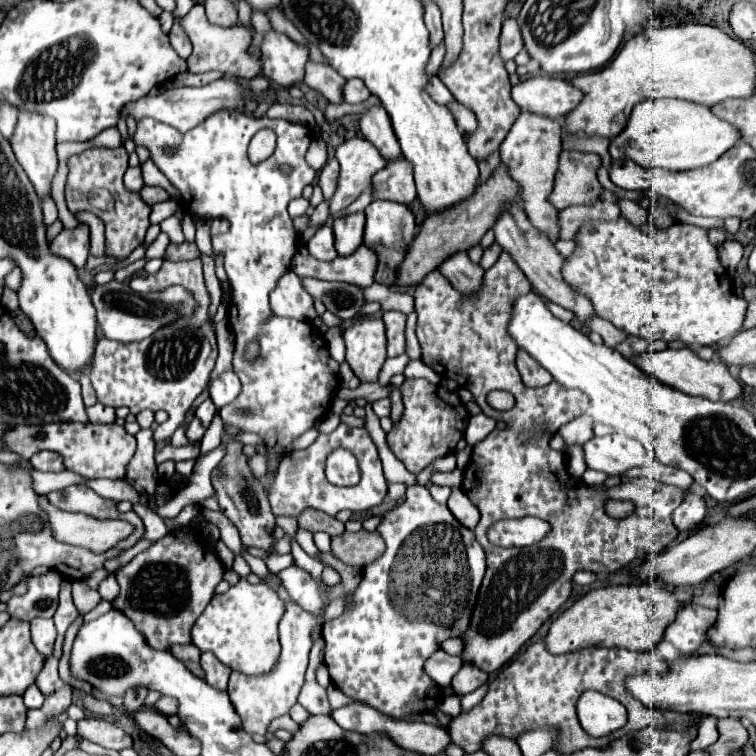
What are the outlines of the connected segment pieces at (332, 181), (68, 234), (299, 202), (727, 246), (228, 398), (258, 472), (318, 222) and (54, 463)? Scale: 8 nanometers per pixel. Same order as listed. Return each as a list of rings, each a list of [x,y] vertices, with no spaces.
[[[332,158],[326,162],[326,166],[320,170],[318,174],[318,186],[322,188],[322,194],[326,200],[332,198],[334,190],[336,190],[336,178],[338,178],[338,172],[340,172],[340,166],[338,166],[338,160]]]
[[[80,224],[74,230],[62,230],[50,244],[50,252],[66,258],[68,262],[72,262],[78,270],[82,270],[86,266],[88,260],[88,226]]]
[[[294,198],[290,204],[288,204],[288,212],[290,212],[290,216],[294,218],[294,216],[302,216],[304,212],[306,212],[306,208],[308,208],[310,204],[308,204],[308,200],[306,198]]]
[[[724,242],[718,248],[718,256],[720,256],[724,268],[734,270],[738,266],[738,262],[742,260],[742,256],[744,256],[744,248],[742,248],[740,242]]]
[[[232,370],[222,372],[218,378],[210,382],[210,400],[216,404],[216,408],[230,404],[238,394],[240,394],[240,380]]]
[[[254,454],[248,458],[248,466],[252,468],[252,474],[260,480],[266,474],[266,458],[262,454]]]
[[[324,200],[322,204],[316,206],[314,214],[310,216],[310,220],[308,220],[308,228],[320,228],[320,226],[324,226],[326,222],[328,222],[328,202]]]
[[[48,450],[38,452],[36,456],[32,456],[30,464],[36,470],[42,470],[42,472],[62,472],[62,470],[66,470],[62,456],[58,452],[48,452]]]

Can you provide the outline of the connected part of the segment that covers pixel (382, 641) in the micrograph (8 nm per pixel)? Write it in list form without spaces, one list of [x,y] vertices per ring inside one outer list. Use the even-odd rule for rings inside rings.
[[[366,406],[366,430],[378,446],[380,460],[384,464],[386,480],[406,484],[404,504],[390,510],[378,524],[378,532],[386,542],[386,552],[364,568],[364,576],[358,588],[352,594],[350,608],[344,610],[334,620],[328,620],[322,626],[322,638],[326,640],[324,662],[330,670],[332,682],[348,696],[364,700],[372,708],[386,712],[388,716],[406,716],[412,712],[432,712],[440,706],[444,694],[442,688],[424,676],[426,658],[440,648],[440,642],[446,638],[462,638],[468,628],[470,614],[476,602],[478,588],[484,578],[484,548],[476,540],[474,532],[462,526],[448,506],[432,500],[426,486],[416,482],[416,476],[404,468],[404,464],[388,448],[386,432],[380,428],[378,416],[372,412],[372,406]]]

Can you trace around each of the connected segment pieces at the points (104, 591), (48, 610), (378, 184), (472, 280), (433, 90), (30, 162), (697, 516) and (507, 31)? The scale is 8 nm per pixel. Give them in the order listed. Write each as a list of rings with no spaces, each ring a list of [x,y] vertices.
[[[108,574],[108,576],[100,582],[98,592],[100,592],[100,596],[102,596],[104,600],[108,600],[108,602],[112,602],[112,600],[118,596],[118,584],[116,584],[114,574]]]
[[[46,572],[40,576],[24,578],[28,590],[16,594],[6,602],[6,612],[14,620],[30,622],[34,618],[52,618],[58,606],[58,590],[62,576],[58,572]]]
[[[408,160],[392,162],[372,178],[374,198],[410,204],[416,198],[416,186],[412,178],[412,166]]]
[[[456,252],[456,256],[448,256],[444,264],[440,264],[440,272],[464,294],[472,294],[480,288],[484,270],[468,260],[466,252]]]
[[[432,76],[432,80],[430,80],[430,84],[428,84],[426,90],[430,92],[430,96],[432,96],[438,104],[450,104],[450,102],[454,102],[454,96],[452,96],[450,90],[438,80],[438,76]]]
[[[22,110],[18,114],[18,124],[16,124],[14,136],[10,138],[14,154],[20,162],[20,166],[24,168],[24,172],[28,174],[30,182],[34,184],[34,190],[36,190],[40,200],[52,194],[52,180],[54,180],[54,174],[58,170],[58,158],[56,158],[56,150],[54,150],[54,144],[56,144],[54,132],[56,132],[56,124],[52,118]]]
[[[690,488],[684,490],[684,504],[676,508],[672,514],[674,524],[678,530],[692,530],[696,524],[700,524],[706,516],[706,502],[702,496],[694,494]]]
[[[506,18],[502,24],[502,34],[500,34],[500,58],[504,62],[512,60],[518,52],[522,50],[522,34],[514,18]]]

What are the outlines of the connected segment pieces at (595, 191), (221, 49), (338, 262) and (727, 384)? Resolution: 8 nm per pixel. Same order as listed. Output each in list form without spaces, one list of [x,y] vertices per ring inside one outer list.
[[[564,150],[560,154],[556,182],[548,202],[558,210],[568,208],[570,204],[592,204],[602,192],[602,186],[596,178],[598,168],[598,154]]]
[[[198,4],[194,6],[184,18],[182,18],[182,26],[188,34],[188,38],[192,40],[192,54],[188,56],[188,70],[192,74],[204,74],[208,70],[220,70],[226,76],[232,78],[254,78],[260,74],[260,60],[248,54],[248,46],[250,46],[250,32],[246,26],[236,24],[236,26],[216,26],[210,24],[204,12],[204,6]]]
[[[362,244],[350,256],[338,256],[332,262],[318,262],[302,246],[302,248],[298,248],[296,256],[292,258],[292,266],[290,268],[298,276],[308,274],[308,276],[318,278],[318,280],[350,282],[350,284],[356,284],[360,288],[368,288],[368,286],[374,284],[376,254]]]
[[[666,348],[662,352],[646,352],[646,354],[634,356],[632,362],[642,370],[646,368],[646,374],[654,376],[662,384],[668,384],[668,386],[678,388],[680,392],[688,392],[692,396],[704,396],[708,400],[724,400],[724,402],[740,402],[740,398],[744,396],[740,382],[730,374],[728,368],[724,368],[724,364],[712,362],[712,360],[710,362],[702,360],[690,348],[680,348],[680,350]]]

